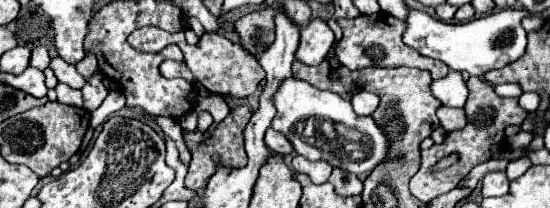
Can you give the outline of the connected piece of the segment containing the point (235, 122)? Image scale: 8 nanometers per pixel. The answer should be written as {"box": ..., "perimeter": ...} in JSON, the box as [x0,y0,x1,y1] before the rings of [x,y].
{"box":[183,104,253,192],"perimeter":[[[243,104],[243,106],[233,108],[223,122],[213,122],[207,132],[183,130],[185,144],[189,146],[189,152],[193,156],[191,164],[189,164],[189,172],[185,176],[185,186],[189,190],[199,192],[201,188],[205,188],[205,182],[209,182],[209,178],[211,178],[211,174],[215,170],[215,162],[211,160],[213,154],[221,154],[221,166],[227,166],[227,168],[241,168],[241,166],[245,166],[247,154],[245,154],[245,148],[243,148],[243,128],[247,126],[251,114],[253,114],[253,110],[247,104]]]}

